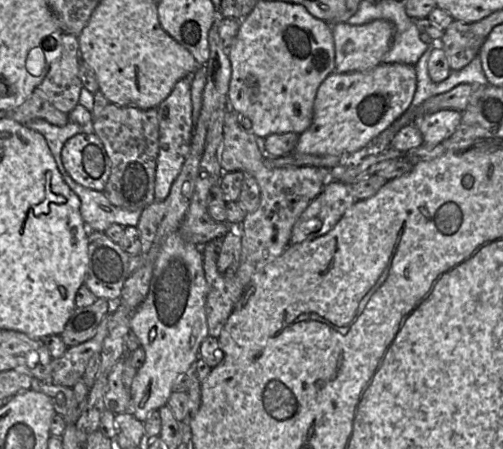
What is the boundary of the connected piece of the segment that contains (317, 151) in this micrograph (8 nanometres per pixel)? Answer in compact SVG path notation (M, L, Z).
M379 64L364 72L332 73L318 87L310 126L298 135L294 153L314 156L360 151L410 107L417 88L414 65Z

